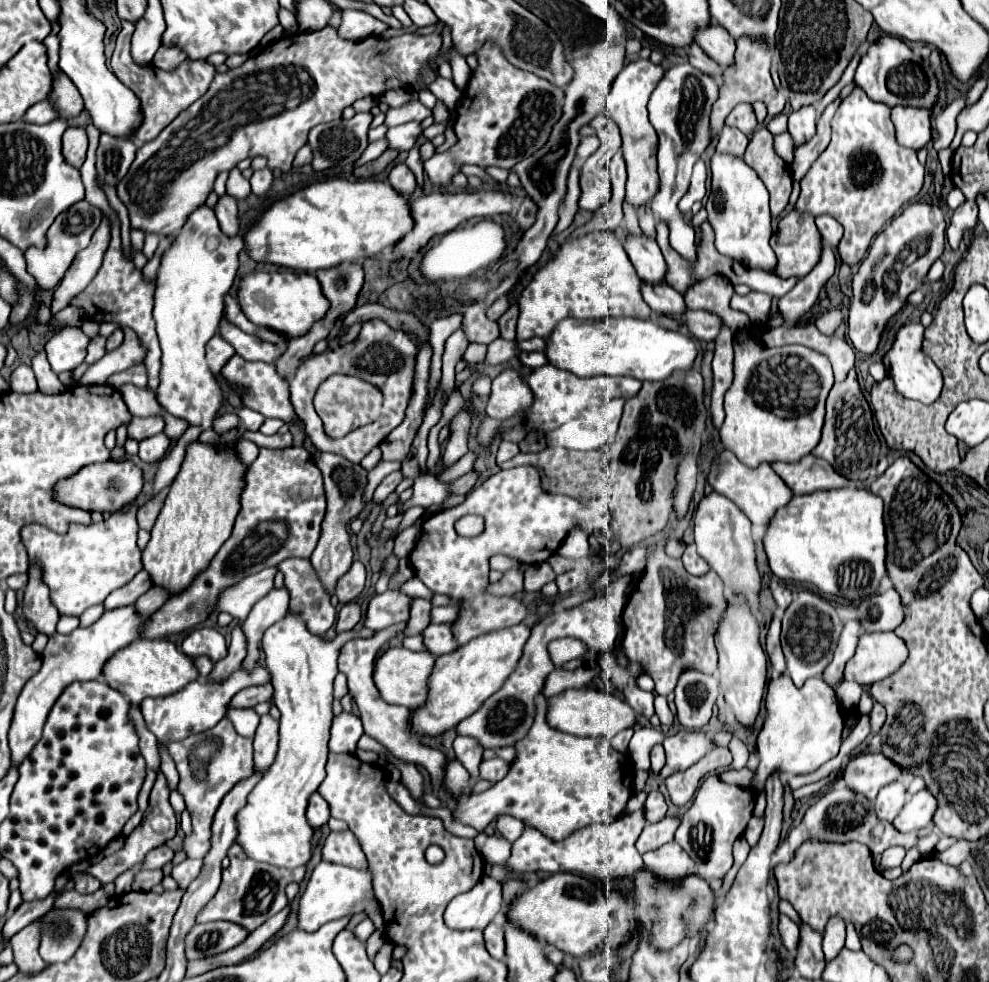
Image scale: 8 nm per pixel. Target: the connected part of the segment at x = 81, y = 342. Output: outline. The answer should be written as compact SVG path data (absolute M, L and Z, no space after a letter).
M79 326L55 332L45 344L47 360L53 372L59 374L65 370L75 370L87 356L87 344L89 336L85 336Z

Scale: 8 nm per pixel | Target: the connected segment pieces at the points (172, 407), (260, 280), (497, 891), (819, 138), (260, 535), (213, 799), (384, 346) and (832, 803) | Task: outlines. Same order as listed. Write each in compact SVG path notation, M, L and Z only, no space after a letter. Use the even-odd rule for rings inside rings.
M207 206L197 208L185 228L175 236L173 246L165 252L161 260L161 268L157 272L157 290L155 290L155 308L153 318L157 324L159 344L161 344L161 372L159 372L159 388L155 390L157 402L175 418L183 418L189 422L189 426L203 426L203 430L209 430L213 426L213 420L217 418L225 396L223 390L215 378L215 374L209 370L205 360L205 344L217 334L219 322L223 316L223 296L227 290L231 290L235 272L237 272L237 254L243 250L241 238L227 238L223 236L219 222L215 218L215 212Z
M297 272L247 274L241 282L237 298L241 302L241 310L253 324L275 330L285 338L305 336L315 322L325 318L329 310L329 300L323 296L321 284L313 274L297 274Z
M483 876L475 888L455 896L445 910L445 924L455 930L483 930L501 910L501 882Z
M835 100L833 104L827 106L827 110L823 112L823 116L817 122L817 134L813 136L813 140L809 140L807 144L803 144L803 146L799 146L795 150L795 158L793 158L793 164L791 164L793 182L801 182L801 178L809 172L813 162L829 146L829 140L831 140L831 118L833 118L835 110L839 108L839 102L841 100Z
M261 448L257 460L245 470L243 476L243 490L241 490L241 510L235 518L235 528L231 538L223 544L223 548L217 552L215 560L211 560L207 572L201 572L195 578L195 584L181 592L179 596L169 598L159 612L149 616L139 628L139 638L155 640L155 638L165 638L169 634L179 634L187 628L193 628L209 618L213 612L215 602L219 600L221 592L227 590L229 586L239 584L239 580L267 568L267 566L277 566L279 562L287 558L309 558L311 552L315 550L315 544L321 534L321 520L325 516L325 490L323 490L323 478L319 468L315 468L315 462L311 460L311 454L305 448L283 448L283 450L273 450L273 448Z
M223 718L215 728L171 742L169 754L179 770L179 792L185 798L187 812L193 820L193 834L185 838L185 852L189 858L203 858L211 848L211 824L223 796L241 780L253 774L253 740L235 732L229 718Z
M367 320L367 322L363 322L361 332L353 342L349 342L349 344L333 350L333 352L323 352L317 356L309 356L309 360L303 360L301 368L297 368L295 376L289 382L289 392L291 392L291 404L295 408L295 414L305 422L305 432L307 432L309 440L313 442L313 446L317 450L323 450L323 452L335 452L353 464L361 464L361 460L375 446L379 446L393 428L397 428L403 422L407 404L409 404L411 394L413 394L413 376L415 376L417 352L419 352L417 346L409 340L407 334L391 330L381 320ZM333 374L357 376L357 378L367 380L369 384L377 386L383 394L381 418L369 426L363 426L363 428L357 428L355 432L349 432L347 436L343 436L339 440L331 440L325 434L323 422L317 416L315 406L313 406L313 396L315 396L317 388Z
M837 786L831 788L825 796L819 798L819 802L815 802L803 816L803 826L807 830L807 838L809 840L821 840L821 842L835 842L835 844L845 844L845 842L861 842L865 844L871 854L881 854L891 846L901 844L905 849L910 849L918 845L921 855L927 855L935 850L935 845L939 841L938 834L934 834L922 839L918 839L914 832L903 834L895 830L895 826L891 822L885 822L881 818L877 818L875 814L875 806L873 800L865 798L863 794L853 792L847 786Z

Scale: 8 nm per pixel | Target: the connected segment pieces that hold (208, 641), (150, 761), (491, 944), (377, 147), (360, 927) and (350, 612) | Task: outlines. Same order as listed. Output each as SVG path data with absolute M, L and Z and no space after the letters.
M197 628L183 640L181 650L193 658L207 654L213 658L213 662L217 662L227 654L227 644L223 634L219 634L215 628Z
M131 704L131 708L129 708L129 720L133 722L135 732L137 732L137 736L139 736L139 748L141 748L141 754L143 754L145 762L147 762L147 768L157 772L157 768L159 768L157 738L149 732L149 728L147 728L147 724L145 724L141 712L139 712L139 706Z
M499 920L491 922L487 928L485 928L485 944L487 944L487 950L493 958L501 960L503 954L505 954L505 940L503 940L503 926L499 924Z
M382 138L377 142L373 142L368 145L361 157L354 163L355 167L362 166L368 161L374 160L379 157L388 147L386 138Z
M365 918L365 920L363 920L361 924L357 924L355 930L353 930L355 938L361 940L361 942L367 942L367 938L369 938L373 932L375 932L375 928L373 928L373 922L371 922L369 918Z
M347 604L337 614L335 632L339 634L339 632L345 632L345 630L351 630L359 620L361 620L361 608L359 608L359 604Z

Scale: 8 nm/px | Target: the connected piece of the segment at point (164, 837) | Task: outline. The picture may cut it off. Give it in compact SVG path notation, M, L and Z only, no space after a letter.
M159 770L159 772L157 772L157 782L155 782L155 786L153 786L153 790L151 790L151 796L149 796L149 806L147 806L147 810L145 810L143 822L125 838L123 850L119 850L117 854L105 856L103 860L95 862L93 866L87 868L87 872L93 874L95 878L99 878L99 882L105 886L105 884L113 882L119 874L123 874L125 870L129 870L131 866L139 864L139 862L145 858L145 854L147 854L149 850L153 850L155 846L161 846L161 844L165 844L169 838L173 838L173 836L175 836L175 830L177 830L177 818L175 818L175 812L173 812L173 808L171 808L171 804L169 804L169 784L167 784L165 774Z

